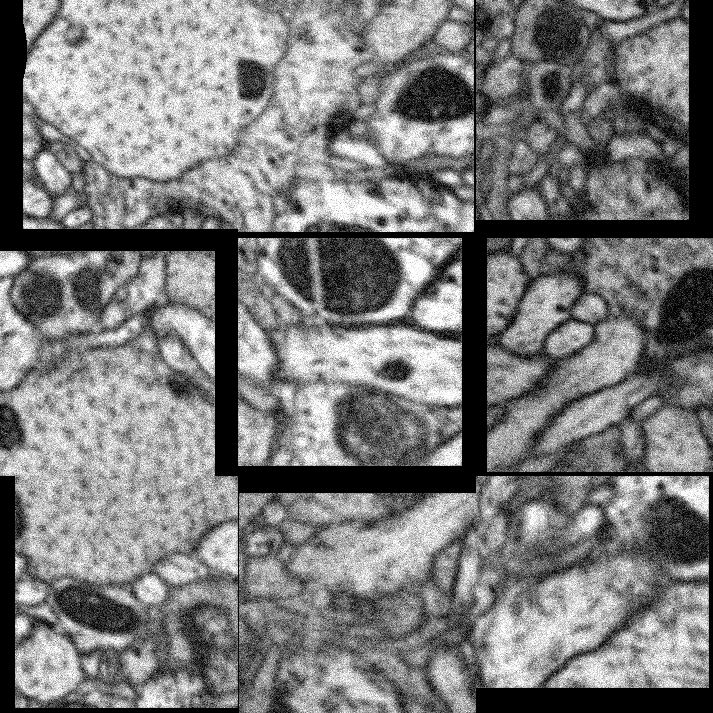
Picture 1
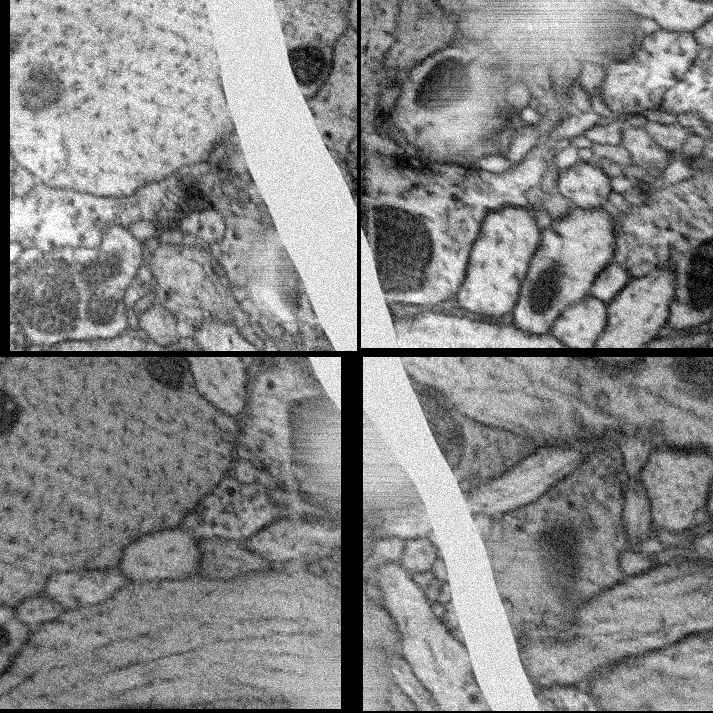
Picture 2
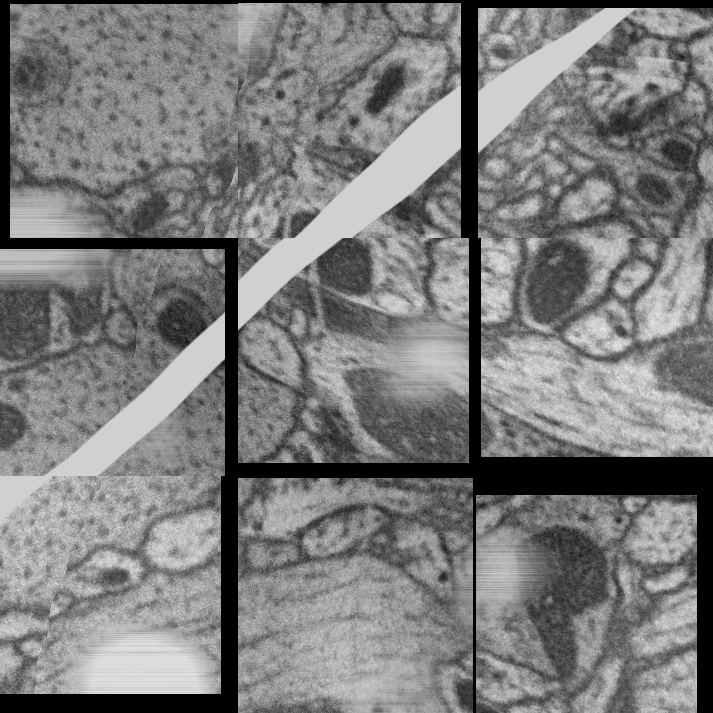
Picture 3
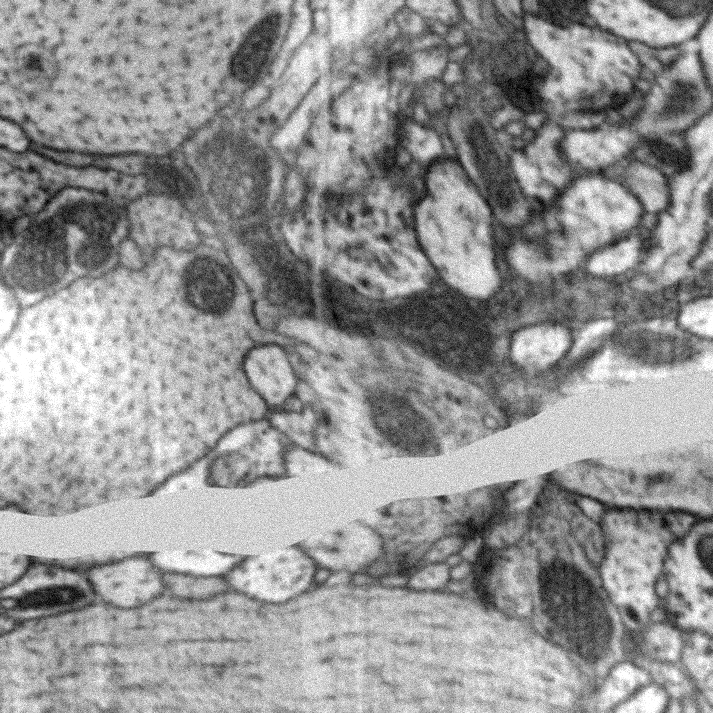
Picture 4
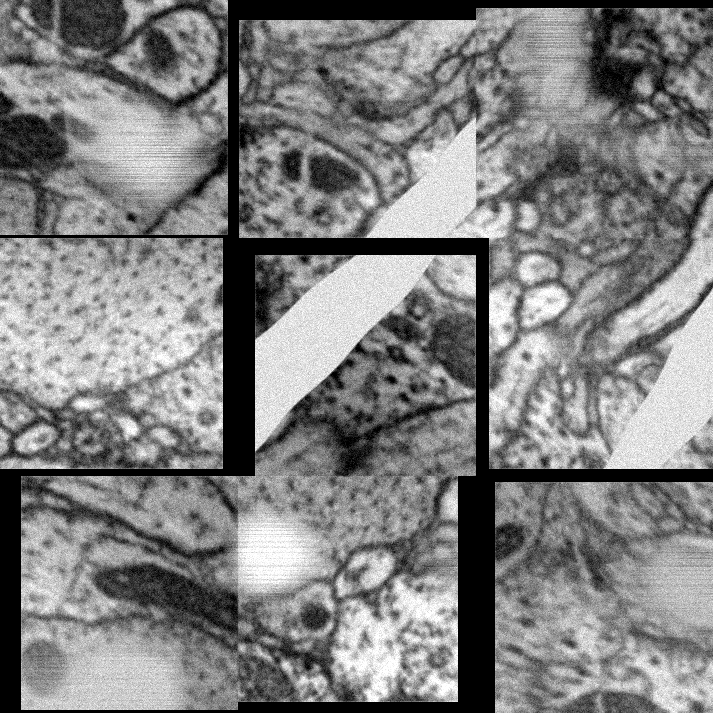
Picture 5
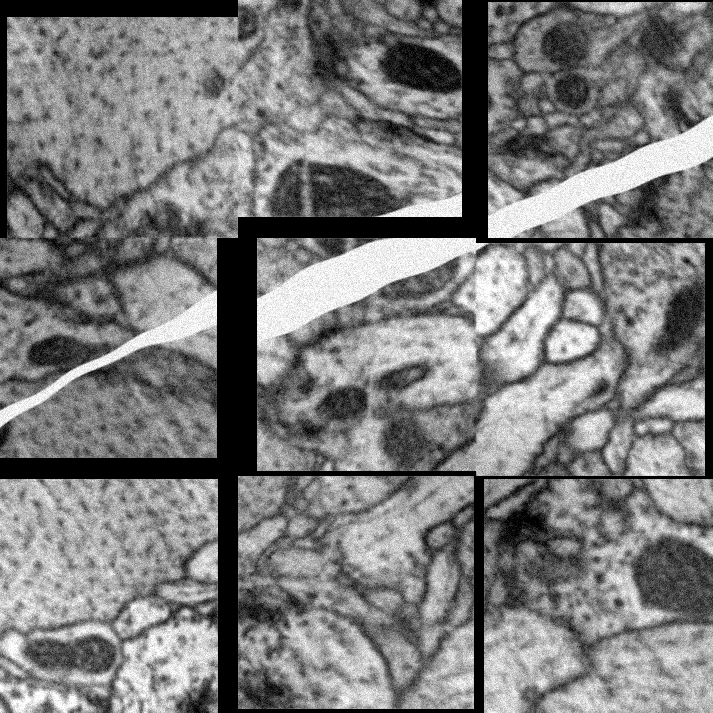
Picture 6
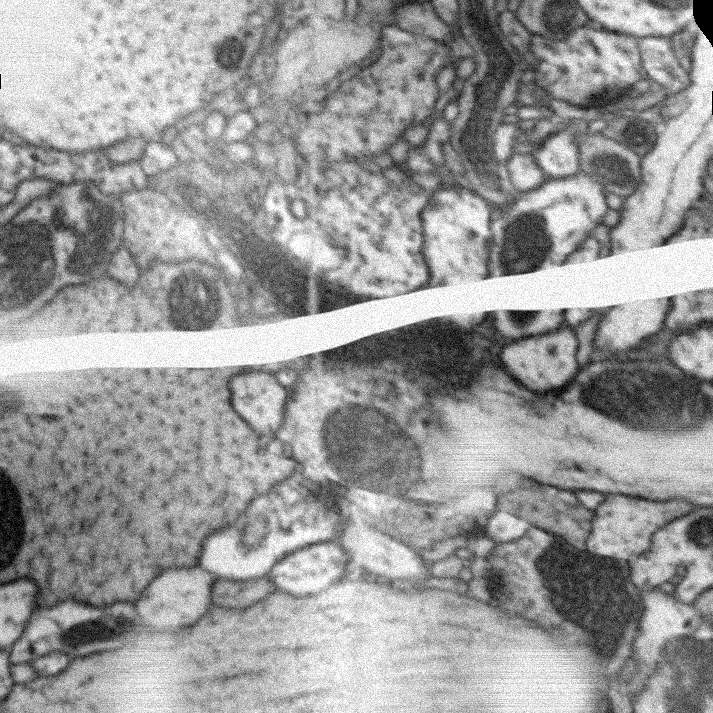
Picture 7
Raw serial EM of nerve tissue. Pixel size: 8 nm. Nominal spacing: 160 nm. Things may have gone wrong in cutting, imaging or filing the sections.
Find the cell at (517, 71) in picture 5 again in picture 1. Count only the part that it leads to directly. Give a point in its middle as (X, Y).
(525, 45)

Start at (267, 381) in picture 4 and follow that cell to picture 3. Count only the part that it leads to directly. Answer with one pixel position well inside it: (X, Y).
(269, 348)

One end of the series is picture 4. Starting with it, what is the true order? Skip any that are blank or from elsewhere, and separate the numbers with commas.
4, 7, 3, 2, 1, 6, 5

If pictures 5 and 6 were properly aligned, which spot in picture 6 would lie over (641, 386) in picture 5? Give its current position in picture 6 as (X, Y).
(674, 436)

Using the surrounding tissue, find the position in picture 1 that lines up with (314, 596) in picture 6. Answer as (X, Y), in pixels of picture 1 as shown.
(307, 623)

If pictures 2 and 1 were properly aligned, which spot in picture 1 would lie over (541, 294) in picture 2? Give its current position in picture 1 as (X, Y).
(534, 316)

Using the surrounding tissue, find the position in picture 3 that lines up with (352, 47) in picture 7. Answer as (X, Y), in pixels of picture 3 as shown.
(359, 55)

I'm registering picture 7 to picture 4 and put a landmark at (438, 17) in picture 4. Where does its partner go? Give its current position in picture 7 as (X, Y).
(437, 44)

